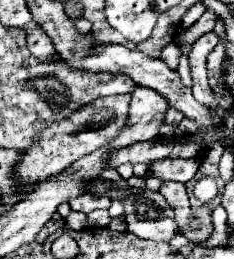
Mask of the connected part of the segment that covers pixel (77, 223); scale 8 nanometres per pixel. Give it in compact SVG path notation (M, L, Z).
M71 211L66 218L66 225L73 230L87 229L89 227L87 215L83 212Z

